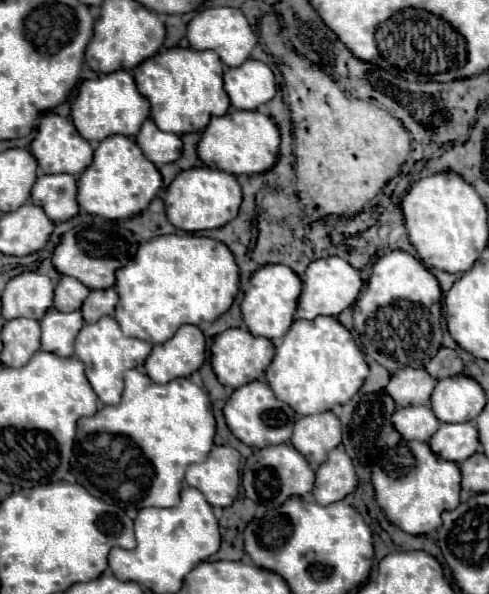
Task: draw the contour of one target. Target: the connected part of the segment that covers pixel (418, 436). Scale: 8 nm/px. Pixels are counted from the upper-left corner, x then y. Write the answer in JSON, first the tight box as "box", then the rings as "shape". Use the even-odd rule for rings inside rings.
{"box":[391,406,441,442],"shape":[[[427,406],[399,408],[391,416],[391,422],[395,424],[397,432],[405,440],[423,440],[423,442],[429,442],[429,438],[441,426],[441,422],[435,418],[431,408],[427,408]]]}

